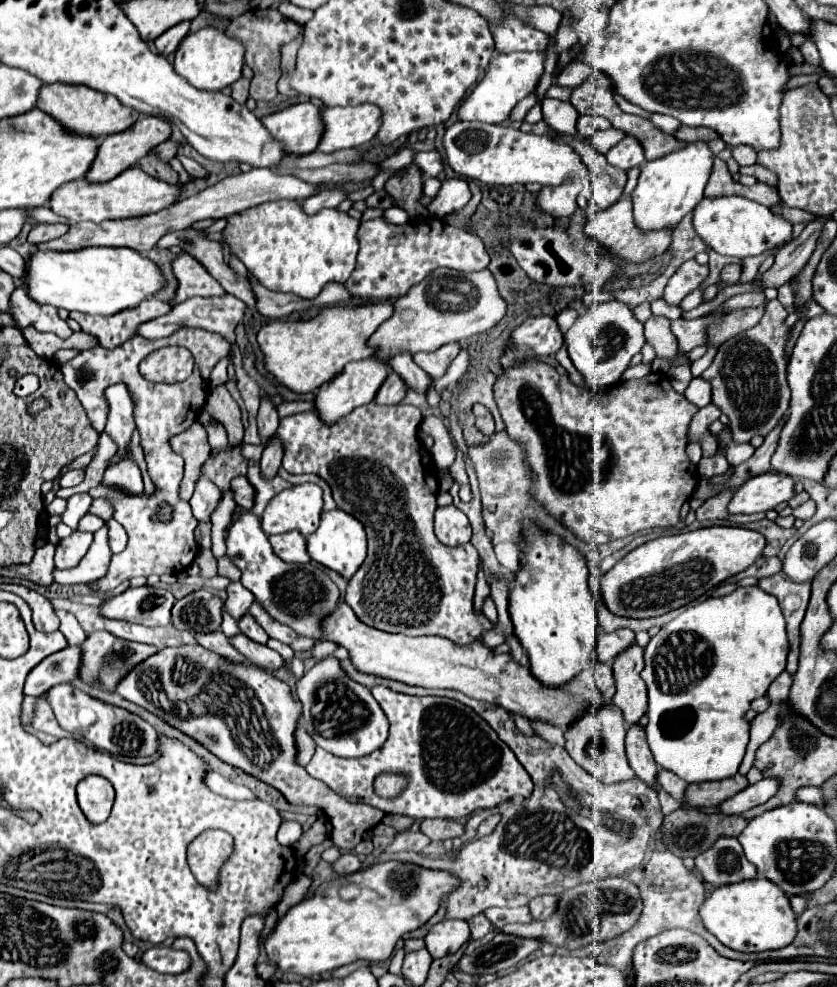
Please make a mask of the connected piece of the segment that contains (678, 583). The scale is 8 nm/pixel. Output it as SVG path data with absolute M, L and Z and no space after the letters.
M706 527L680 535L658 537L622 557L600 579L608 611L630 619L648 619L684 607L712 591L728 577L748 569L764 549L764 537L742 527Z

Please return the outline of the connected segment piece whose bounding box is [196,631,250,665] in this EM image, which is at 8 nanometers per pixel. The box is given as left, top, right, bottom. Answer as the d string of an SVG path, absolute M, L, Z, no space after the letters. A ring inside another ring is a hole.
M216 631L216 633L208 633L208 635L196 635L198 643L206 649L210 649L212 653L220 655L222 659L230 659L230 663L242 663L242 665L250 665L244 655L240 655L232 645L230 641L226 639L226 635L222 631Z

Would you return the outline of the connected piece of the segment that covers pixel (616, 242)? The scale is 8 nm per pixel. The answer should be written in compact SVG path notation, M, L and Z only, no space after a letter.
M638 167L630 169L628 171L628 183L624 187L624 195L616 201L616 205L608 207L604 211L598 211L596 217L592 221L588 221L584 227L584 233L592 235L600 245L608 247L610 253L618 255L620 259L634 261L634 263L640 263L640 261L646 261L654 255L664 253L672 243L672 231L648 231L648 235L644 235L644 231L638 231L638 227L634 223L634 215L632 215L632 191L636 187L638 175L640 175Z

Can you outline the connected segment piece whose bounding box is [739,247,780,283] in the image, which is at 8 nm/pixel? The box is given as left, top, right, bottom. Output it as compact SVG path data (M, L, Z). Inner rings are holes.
M777 247L776 249L772 249L770 251L766 251L766 253L763 253L759 256L754 257L747 257L746 259L742 260L741 267L742 267L742 276L740 278L740 283L745 283L752 281L754 278L758 275L758 269L764 259L766 257L775 256L775 254L780 250L780 247Z

